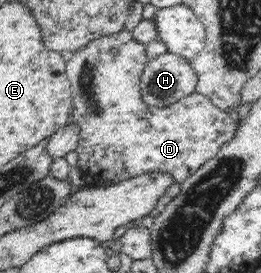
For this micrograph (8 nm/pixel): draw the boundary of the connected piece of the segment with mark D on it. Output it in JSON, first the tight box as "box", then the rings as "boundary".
{"box":[66,29,238,184],"boundary":[[[125,29],[87,43],[67,59],[66,75],[70,81],[74,105],[72,115],[80,128],[75,167],[80,169],[84,177],[103,184],[125,181],[149,171],[160,171],[181,183],[206,161],[213,159],[221,146],[235,136],[238,123],[227,111],[219,109],[211,99],[200,93],[193,92],[167,107],[149,107],[140,94],[140,78],[149,61],[146,44],[137,42],[133,33]]]}

